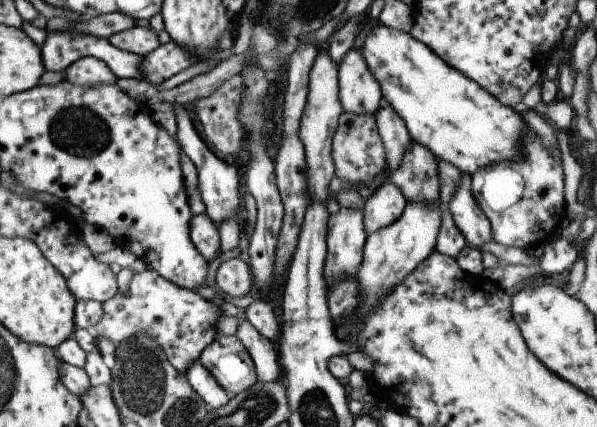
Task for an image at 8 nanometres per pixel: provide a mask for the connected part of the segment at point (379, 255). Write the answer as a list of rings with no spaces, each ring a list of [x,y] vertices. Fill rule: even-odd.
[[[407,202],[402,216],[394,224],[368,236],[364,246],[364,260],[360,264],[362,276],[358,276],[358,282],[362,284],[362,292],[370,296],[368,306],[372,306],[374,300],[384,296],[384,292],[394,288],[394,284],[400,284],[436,250],[440,226],[442,226],[442,210],[438,204]]]

